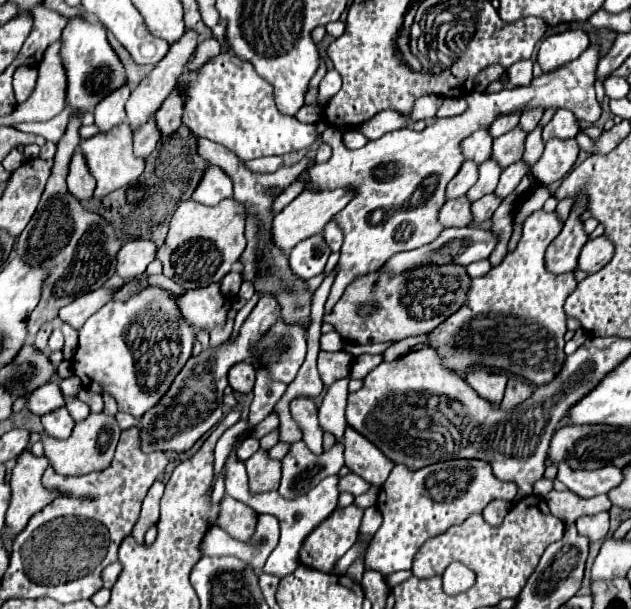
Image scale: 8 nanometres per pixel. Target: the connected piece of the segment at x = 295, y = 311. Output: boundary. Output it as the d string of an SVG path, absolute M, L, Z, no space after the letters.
M200 138L198 140L198 152L200 156L204 156L208 162L220 166L234 182L234 200L240 202L248 214L246 218L246 240L248 240L248 246L244 250L244 254L240 256L240 274L242 274L242 280L244 282L250 282L254 286L254 290L264 296L274 296L278 306L280 306L280 316L278 318L284 318L284 322L304 322L304 328L310 326L310 304L312 304L312 292L308 292L308 284L306 280L302 278L296 278L296 274L292 274L290 266L288 266L288 256L272 244L272 202L274 202L274 196L268 194L270 188L278 188L278 190L286 190L296 178L298 174L306 168L308 160L304 158L302 162L298 162L296 166L282 166L280 170L276 170L274 174L256 174L256 172L250 172L244 162L240 158L236 158L236 154L232 154L228 148L212 142L212 140L206 140L206 138Z

